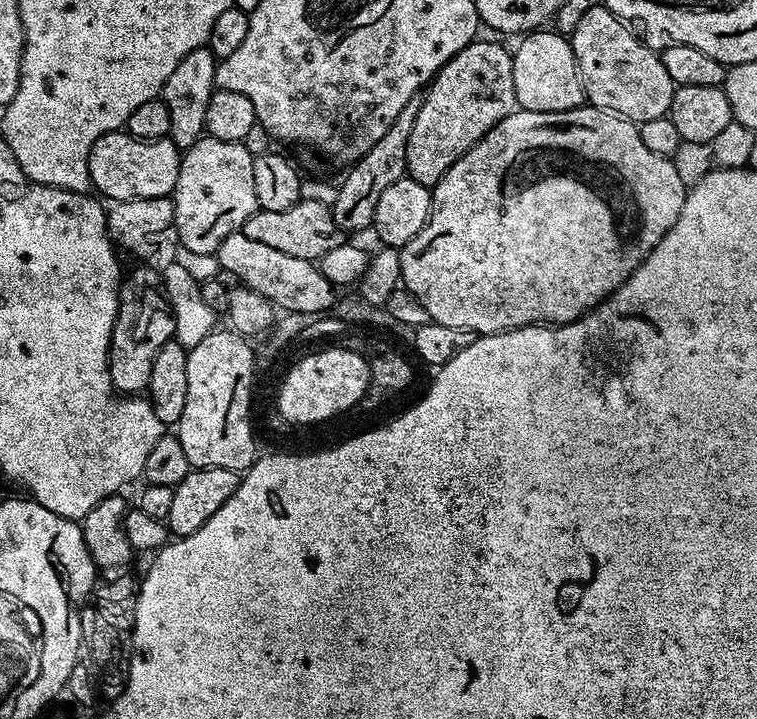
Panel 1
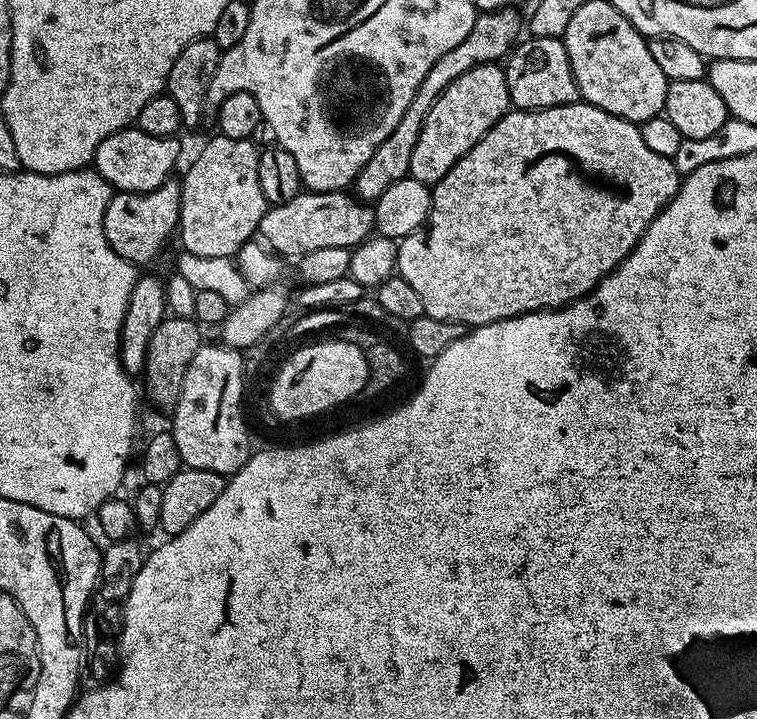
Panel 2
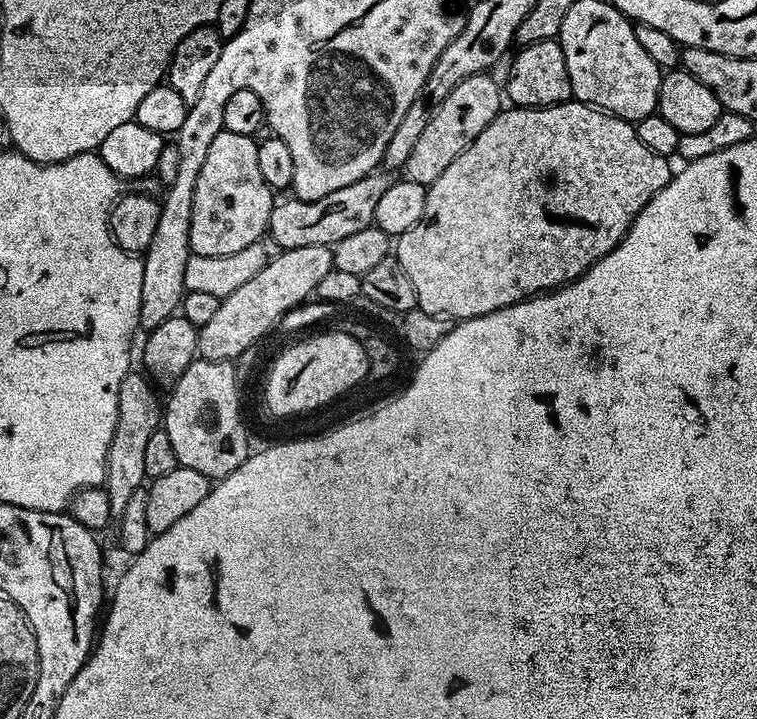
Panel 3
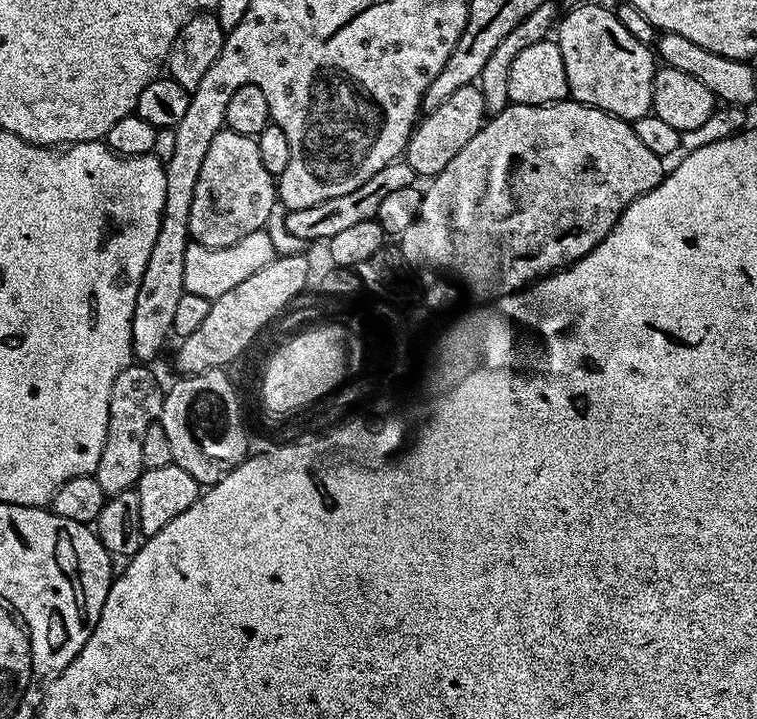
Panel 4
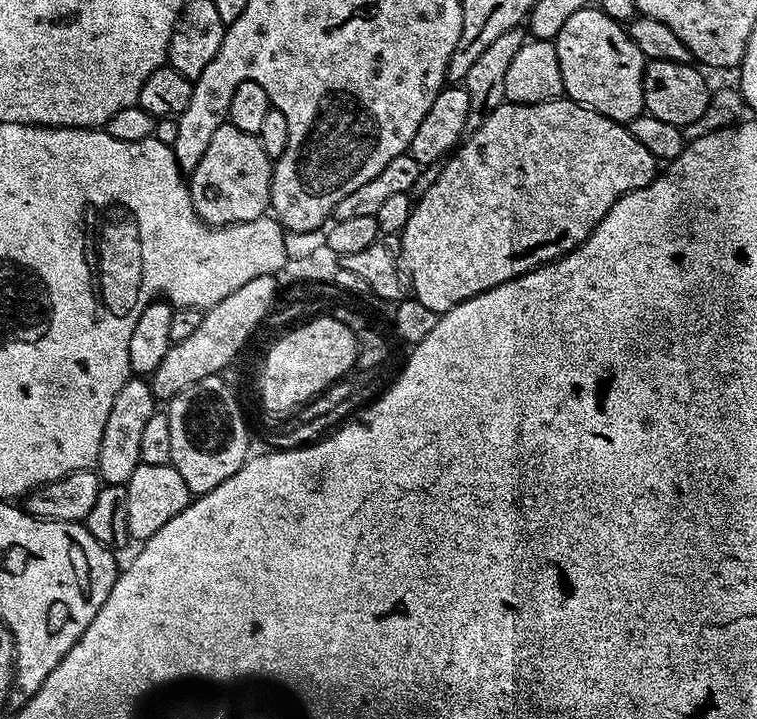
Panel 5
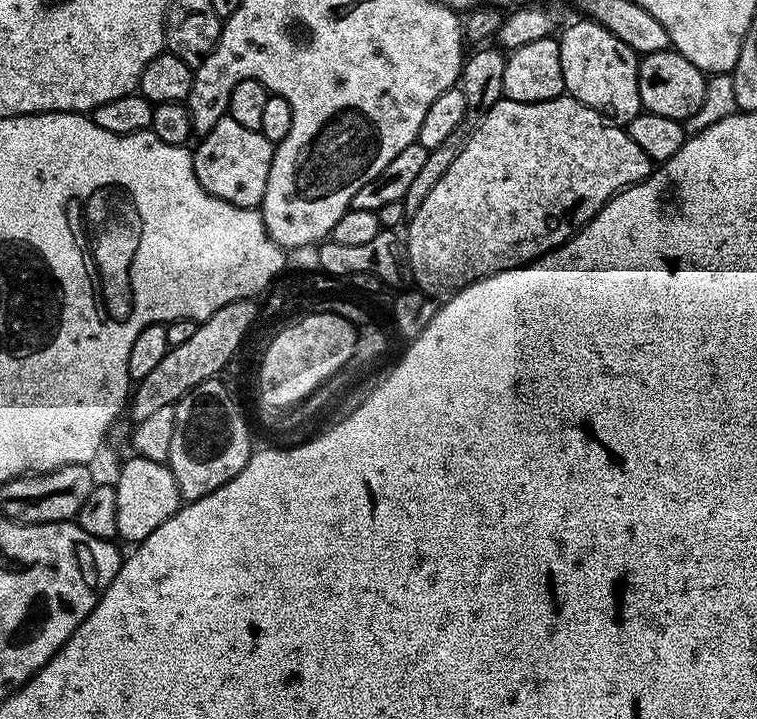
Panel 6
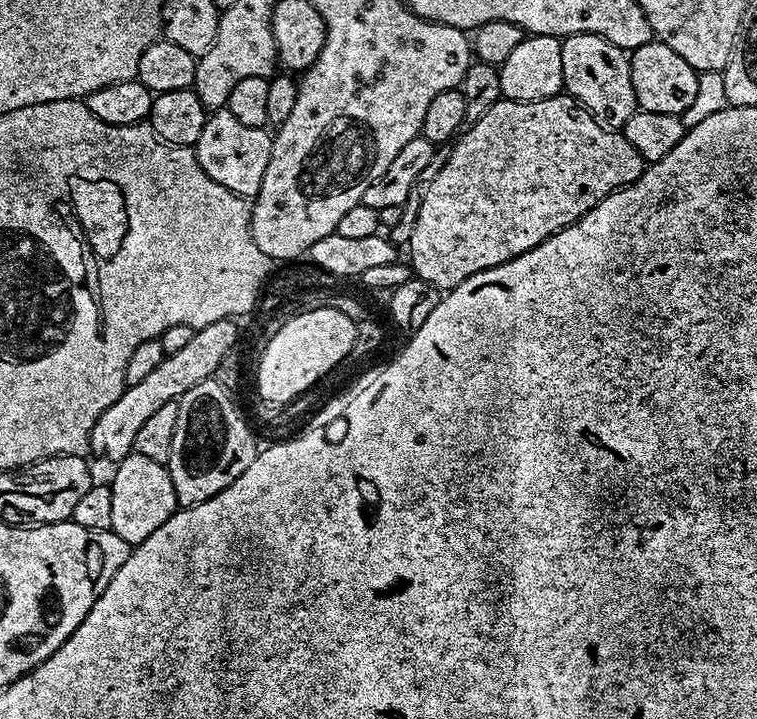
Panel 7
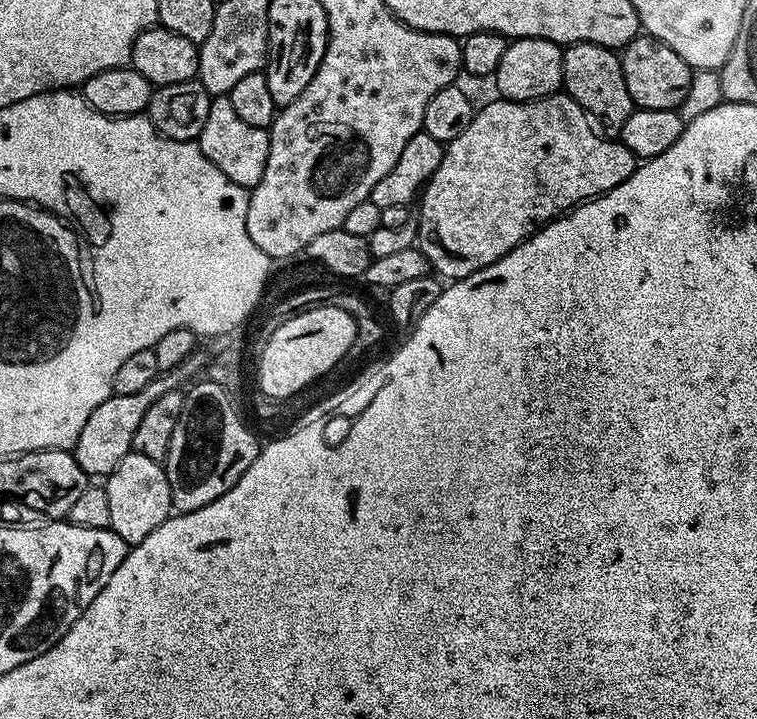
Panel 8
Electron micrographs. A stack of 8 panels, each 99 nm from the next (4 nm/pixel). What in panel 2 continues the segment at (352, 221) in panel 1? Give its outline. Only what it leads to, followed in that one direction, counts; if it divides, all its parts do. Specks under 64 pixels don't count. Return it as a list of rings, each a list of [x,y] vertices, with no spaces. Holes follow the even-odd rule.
[[[510,7],[500,8],[496,12],[480,12],[474,27],[470,29],[470,34],[466,34],[466,38],[462,38],[462,42],[458,42],[454,50],[442,54],[442,58],[438,58],[438,62],[430,66],[426,78],[422,78],[422,86],[414,90],[414,98],[410,98],[410,106],[406,106],[398,126],[390,130],[390,138],[386,138],[386,142],[382,142],[382,146],[374,150],[370,162],[366,162],[366,166],[362,166],[362,170],[356,175],[354,192],[359,199],[375,202],[389,186],[394,186],[394,182],[403,180],[408,175],[410,154],[414,154],[414,146],[418,143],[422,122],[426,122],[426,114],[430,114],[430,106],[434,106],[436,99],[444,93],[446,86],[450,86],[450,82],[454,82],[454,78],[462,78],[466,70],[479,64],[494,64],[507,57],[522,36],[522,16],[520,20],[516,11],[515,7]]]

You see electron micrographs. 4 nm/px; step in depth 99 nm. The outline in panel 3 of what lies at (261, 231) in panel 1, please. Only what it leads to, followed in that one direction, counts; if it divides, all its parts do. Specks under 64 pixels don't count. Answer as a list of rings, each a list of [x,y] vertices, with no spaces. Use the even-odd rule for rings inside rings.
[[[377,170],[368,176],[358,178],[358,182],[350,182],[350,186],[342,186],[342,190],[334,190],[334,194],[326,194],[326,198],[317,200],[297,200],[287,198],[273,203],[272,213],[268,219],[267,235],[277,245],[277,249],[297,248],[298,246],[322,246],[342,242],[342,238],[373,227],[374,210],[382,194],[391,186],[393,177],[387,171]]]

